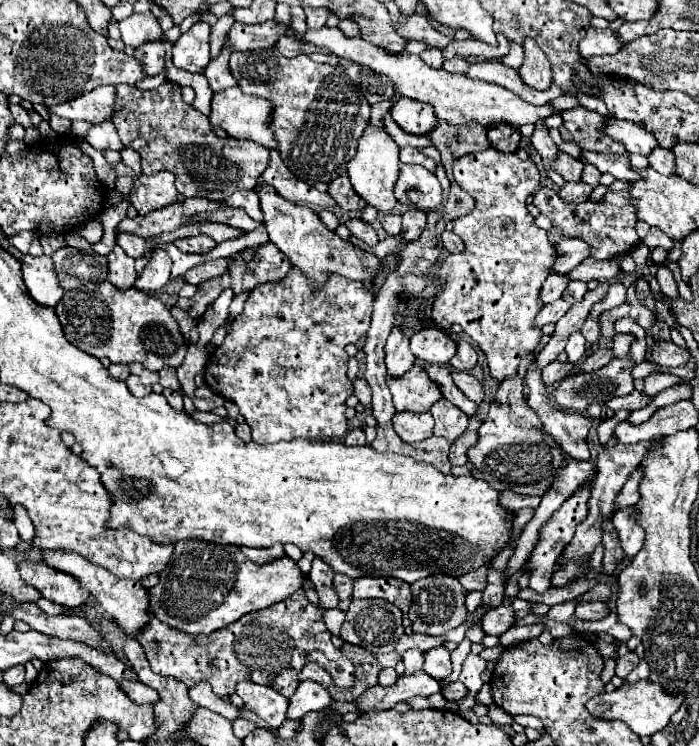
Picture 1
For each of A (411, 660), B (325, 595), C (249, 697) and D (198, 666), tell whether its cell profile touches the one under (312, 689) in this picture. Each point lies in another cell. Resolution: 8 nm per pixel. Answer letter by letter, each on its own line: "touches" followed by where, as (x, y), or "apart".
A: apart
B: apart
C: touches (287, 708)
D: touches (294, 690)

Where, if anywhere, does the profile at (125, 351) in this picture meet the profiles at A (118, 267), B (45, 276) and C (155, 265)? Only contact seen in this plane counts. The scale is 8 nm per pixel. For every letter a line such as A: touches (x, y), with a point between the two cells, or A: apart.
A: touches (118, 287)
B: touches (60, 300)
C: touches (144, 291)

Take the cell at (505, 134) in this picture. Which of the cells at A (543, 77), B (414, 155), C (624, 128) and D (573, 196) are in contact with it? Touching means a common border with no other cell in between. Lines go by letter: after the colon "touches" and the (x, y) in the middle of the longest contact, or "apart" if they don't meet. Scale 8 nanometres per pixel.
A: apart
B: apart
C: apart
D: apart

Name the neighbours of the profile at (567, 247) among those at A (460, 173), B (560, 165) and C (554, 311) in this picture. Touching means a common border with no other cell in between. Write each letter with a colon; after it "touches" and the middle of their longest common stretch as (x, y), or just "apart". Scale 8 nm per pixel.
A: touches (554, 260)
B: apart
C: apart

